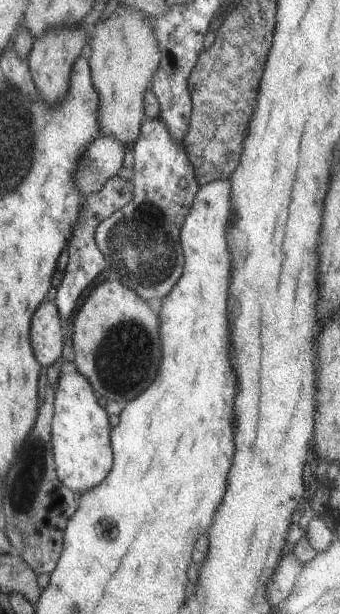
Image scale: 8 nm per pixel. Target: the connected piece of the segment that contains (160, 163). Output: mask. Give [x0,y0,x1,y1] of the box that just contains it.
[95,118,199,301]

